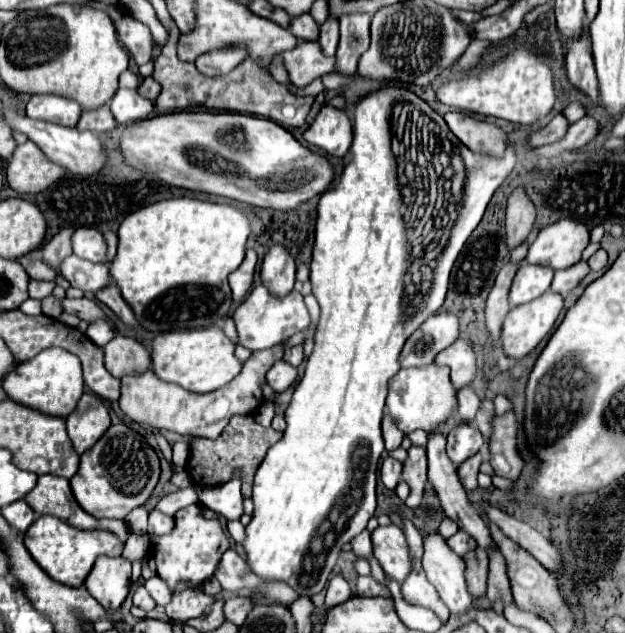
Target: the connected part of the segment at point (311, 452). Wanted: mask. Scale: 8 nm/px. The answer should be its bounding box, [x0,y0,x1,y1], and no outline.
[244,87,450,595]

